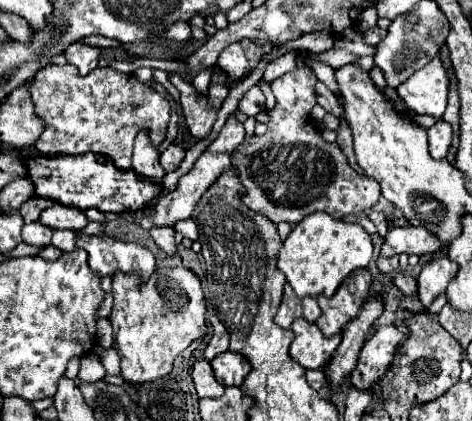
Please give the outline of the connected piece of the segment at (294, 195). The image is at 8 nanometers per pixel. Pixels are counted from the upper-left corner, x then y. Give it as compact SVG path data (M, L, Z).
M302 66L292 72L286 72L284 76L276 78L270 86L276 96L276 108L270 110L270 120L268 120L268 132L264 136L252 136L246 138L234 152L232 152L232 168L240 176L240 182L244 186L244 194L240 196L242 202L252 208L254 212L264 214L270 218L274 224L278 222L288 222L288 224L298 224L304 220L304 216L310 216L318 210L328 212L332 218L342 218L346 214L358 214L368 208L372 208L378 198L382 196L380 186L376 180L358 174L350 164L348 158L344 156L342 148L334 142L328 144L320 130L316 128L314 120L310 120L310 112L317 104L315 86L316 74Z

